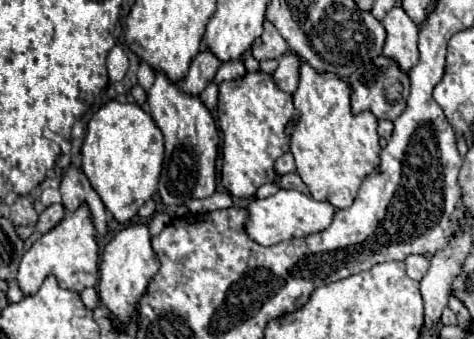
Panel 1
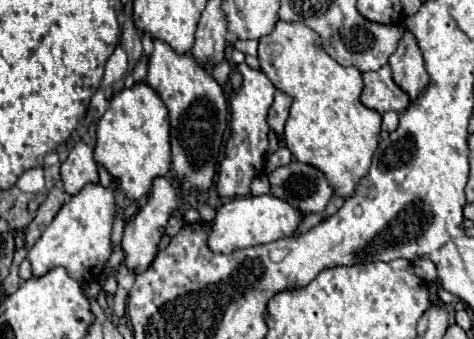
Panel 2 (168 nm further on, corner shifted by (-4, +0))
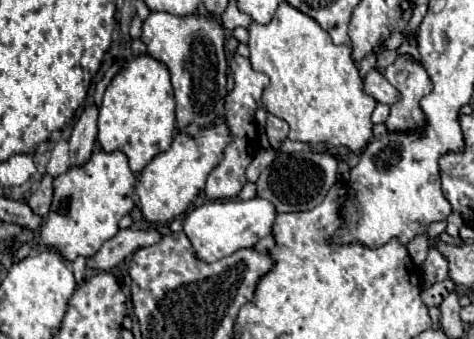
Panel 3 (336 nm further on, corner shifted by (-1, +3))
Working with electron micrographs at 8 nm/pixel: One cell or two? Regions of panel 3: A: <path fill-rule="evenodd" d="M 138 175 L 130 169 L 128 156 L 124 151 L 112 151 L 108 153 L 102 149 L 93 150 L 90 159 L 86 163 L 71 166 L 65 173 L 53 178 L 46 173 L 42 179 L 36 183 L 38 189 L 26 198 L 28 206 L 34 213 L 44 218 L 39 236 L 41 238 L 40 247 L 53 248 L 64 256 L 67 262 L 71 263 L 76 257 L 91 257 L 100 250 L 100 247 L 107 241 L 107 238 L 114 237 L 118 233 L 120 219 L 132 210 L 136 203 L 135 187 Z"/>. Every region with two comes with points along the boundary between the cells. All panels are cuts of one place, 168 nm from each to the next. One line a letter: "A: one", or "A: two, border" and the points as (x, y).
A: two, border (54, 178), (52, 182), (52, 199), (44, 219)

